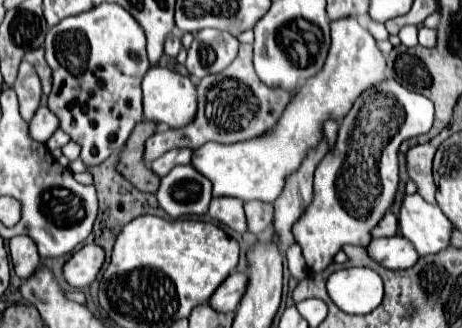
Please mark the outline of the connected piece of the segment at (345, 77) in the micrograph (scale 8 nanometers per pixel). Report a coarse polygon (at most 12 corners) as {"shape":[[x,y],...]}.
{"shape":[[356,17],[330,21],[326,65],[272,131],[206,143],[214,197],[272,203],[326,119],[386,77]]}

